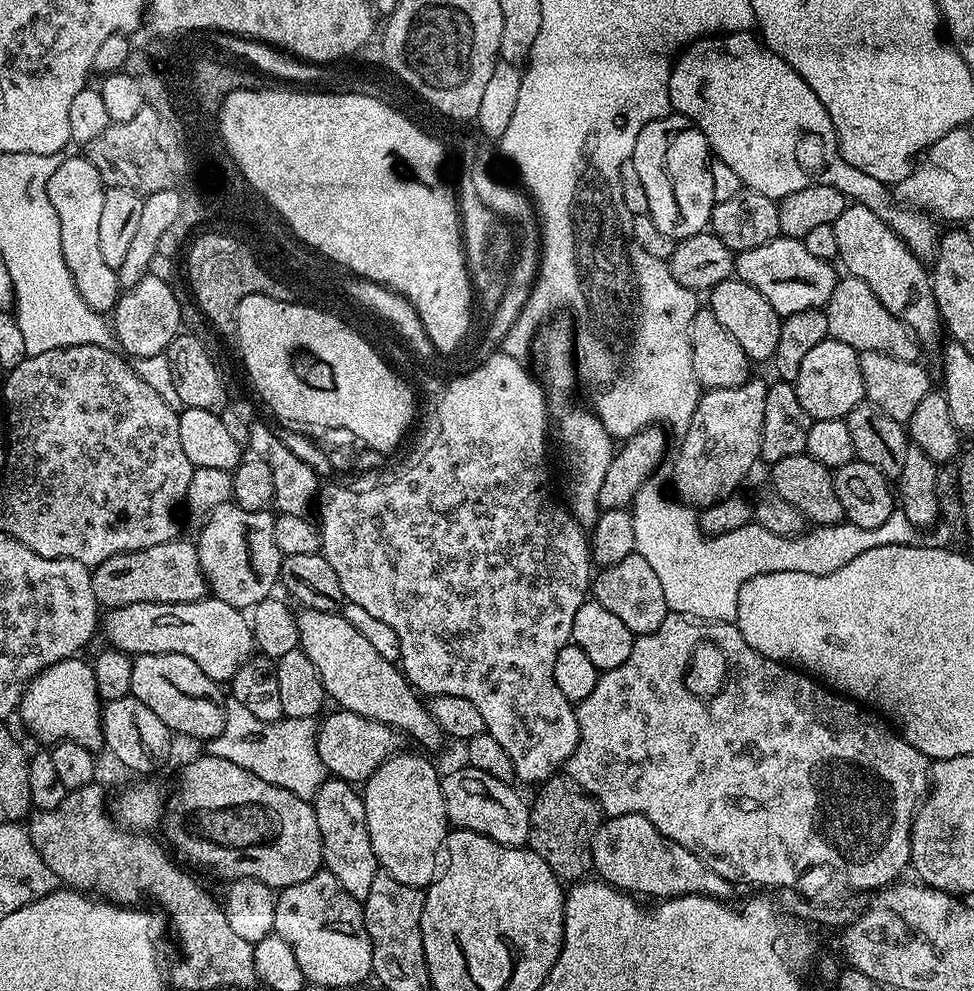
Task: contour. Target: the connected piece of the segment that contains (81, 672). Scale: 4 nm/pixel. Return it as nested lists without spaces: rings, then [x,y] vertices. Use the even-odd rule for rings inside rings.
[[[69,658],[52,664],[28,681],[20,699],[18,717],[28,727],[29,734],[44,743],[41,745],[51,746],[61,740],[74,740],[96,754],[104,748],[100,688],[91,663],[80,659],[84,658]]]

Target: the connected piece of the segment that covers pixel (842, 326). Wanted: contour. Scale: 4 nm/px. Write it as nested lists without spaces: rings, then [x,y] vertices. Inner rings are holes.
[[[841,275],[834,286],[834,294],[830,296],[827,306],[828,335],[838,342],[846,342],[846,346],[854,346],[861,352],[881,352],[899,360],[919,361],[922,345],[915,333],[905,326],[903,320],[894,318],[878,298],[874,298],[874,290],[862,282],[862,278]]]

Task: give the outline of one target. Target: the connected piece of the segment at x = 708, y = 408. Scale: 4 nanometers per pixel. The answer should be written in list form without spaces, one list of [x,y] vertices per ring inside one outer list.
[[[749,378],[733,388],[710,388],[701,395],[690,426],[679,441],[680,454],[672,470],[671,491],[681,504],[699,510],[741,491],[740,483],[760,460],[767,393],[765,381]]]

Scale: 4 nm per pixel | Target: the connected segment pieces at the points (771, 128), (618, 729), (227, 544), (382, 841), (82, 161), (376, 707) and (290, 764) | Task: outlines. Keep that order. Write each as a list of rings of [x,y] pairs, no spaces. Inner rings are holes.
[[[726,32],[692,41],[675,57],[668,93],[673,109],[702,130],[711,155],[726,162],[726,166],[738,174],[743,187],[779,202],[798,190],[806,190],[806,186],[834,186],[849,201],[874,210],[874,214],[878,214],[916,256],[935,257],[936,245],[942,235],[941,229],[936,229],[937,221],[919,208],[897,202],[889,185],[878,182],[878,178],[870,178],[870,174],[862,174],[862,170],[850,166],[846,158],[842,158],[830,114],[826,114],[826,106],[818,102],[818,94],[806,86],[804,79],[787,62],[771,52],[759,35]]]
[[[668,615],[662,622],[662,626],[658,626],[658,630],[647,632],[645,636],[636,637],[634,650],[630,650],[630,655],[626,657],[626,662],[622,662],[622,666],[614,666],[614,670],[601,672],[598,682],[594,686],[594,691],[587,698],[579,701],[575,705],[575,709],[576,717],[578,718],[580,741],[566,765],[567,779],[572,780],[587,796],[592,797],[605,817],[621,816],[622,814],[642,814],[646,818],[650,818],[650,822],[654,822],[654,826],[659,832],[666,834],[666,838],[678,842],[678,846],[686,846],[686,850],[690,850],[694,854],[698,854],[698,858],[702,858],[702,862],[706,862],[706,866],[710,866],[710,870],[715,870],[718,874],[722,874],[722,878],[733,882],[741,880],[744,884],[761,884],[764,888],[772,888],[771,890],[793,888],[802,894],[806,894],[806,898],[811,900],[830,902],[843,897],[845,894],[867,893],[867,888],[872,888],[871,890],[886,888],[889,884],[899,881],[903,877],[900,875],[903,874],[904,868],[906,872],[909,867],[912,859],[912,851],[910,850],[912,821],[915,817],[916,809],[920,807],[930,787],[930,761],[928,757],[923,756],[918,750],[914,750],[914,746],[910,746],[910,742],[906,742],[899,732],[889,727],[879,715],[865,710],[857,701],[850,700],[846,696],[841,696],[829,690],[825,685],[795,667],[779,660],[766,660],[762,654],[758,654],[749,646],[746,638],[742,638],[742,634],[737,630],[735,623],[701,622],[687,616]],[[696,656],[704,656],[704,673],[700,676],[700,688],[692,688],[692,679],[696,676]]]
[[[235,502],[217,504],[200,528],[200,537],[194,543],[198,562],[202,562],[211,595],[217,600],[241,610],[250,610],[258,602],[273,595],[280,578],[278,542],[274,538],[276,516],[271,511],[252,513],[242,510]],[[248,536],[252,536],[252,552],[248,549]]]
[[[407,750],[401,751],[399,754],[391,756],[382,766],[378,766],[378,770],[374,770],[374,774],[369,780],[364,781],[362,785],[362,795],[364,797],[364,805],[366,806],[366,830],[370,830],[370,846],[374,846],[374,854],[376,861],[380,863],[381,869],[390,874],[390,878],[398,878],[398,882],[402,882],[402,886],[414,886],[421,890],[427,889],[428,885],[436,879],[438,875],[438,864],[436,868],[436,855],[441,855],[444,847],[444,838],[450,831],[448,823],[448,815],[446,814],[446,802],[442,798],[442,786],[440,785],[442,776],[436,768],[424,756],[411,756]]]
[[[87,155],[61,159],[58,170],[50,174],[48,197],[58,214],[62,226],[62,256],[76,283],[81,298],[101,314],[111,313],[122,295],[117,269],[106,266],[98,242],[98,229],[102,215],[102,198],[106,185],[100,171],[92,165]]]
[[[301,607],[296,612],[300,631],[300,648],[314,662],[314,670],[322,678],[324,695],[343,711],[362,714],[374,722],[395,728],[405,737],[413,736],[424,748],[436,748],[446,740],[438,722],[434,722],[415,688],[409,684],[403,671],[393,661],[382,658],[354,626],[340,612],[323,612]]]
[[[229,699],[224,709],[226,722],[222,734],[207,741],[206,748],[211,755],[226,758],[242,770],[250,770],[262,782],[270,782],[282,790],[290,790],[298,798],[311,801],[317,790],[324,785],[326,773],[316,745],[317,721],[313,718],[285,718],[275,724],[262,722],[246,710],[237,700]]]

